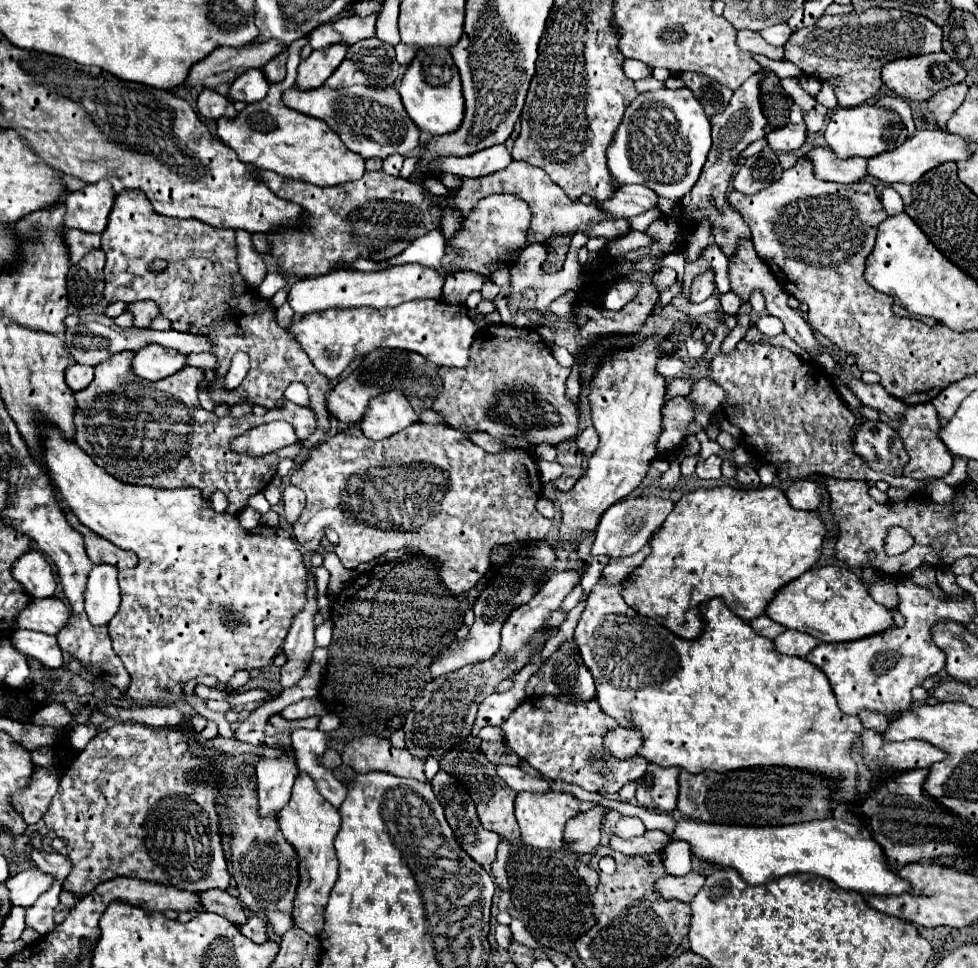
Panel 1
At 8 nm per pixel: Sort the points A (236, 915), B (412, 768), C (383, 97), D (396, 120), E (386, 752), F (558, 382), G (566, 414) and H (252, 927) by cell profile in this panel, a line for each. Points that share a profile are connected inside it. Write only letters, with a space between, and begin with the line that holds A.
A
B E
C D
F G
H

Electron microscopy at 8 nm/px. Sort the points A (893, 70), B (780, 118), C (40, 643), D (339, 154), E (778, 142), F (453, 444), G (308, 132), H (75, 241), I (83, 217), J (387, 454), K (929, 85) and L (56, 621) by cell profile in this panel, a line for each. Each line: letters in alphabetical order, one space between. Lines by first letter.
A K
B
C
D G
E
F J
H
I
L

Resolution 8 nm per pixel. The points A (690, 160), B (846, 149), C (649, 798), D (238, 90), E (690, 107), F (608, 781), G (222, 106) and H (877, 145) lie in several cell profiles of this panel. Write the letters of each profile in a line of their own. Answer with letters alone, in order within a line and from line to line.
A E
B H
C
D
F
G

